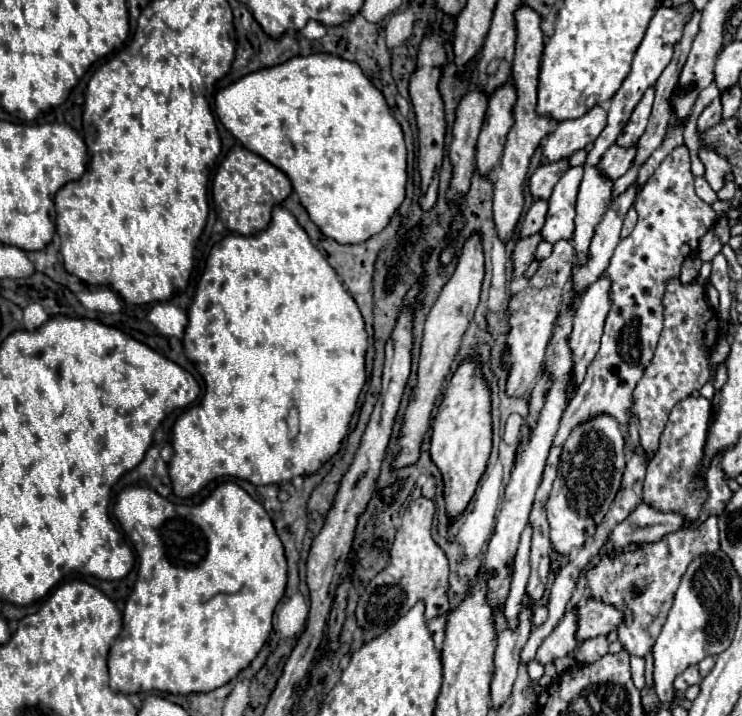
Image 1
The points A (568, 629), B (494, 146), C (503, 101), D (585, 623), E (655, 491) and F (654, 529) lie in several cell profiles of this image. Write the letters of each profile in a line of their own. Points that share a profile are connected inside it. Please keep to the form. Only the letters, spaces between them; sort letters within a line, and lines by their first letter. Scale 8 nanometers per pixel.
A
B C
D
E
F

